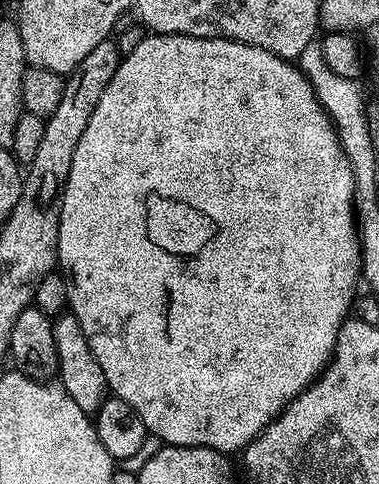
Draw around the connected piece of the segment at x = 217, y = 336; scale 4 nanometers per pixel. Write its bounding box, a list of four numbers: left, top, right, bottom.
[57,33,362,453]

